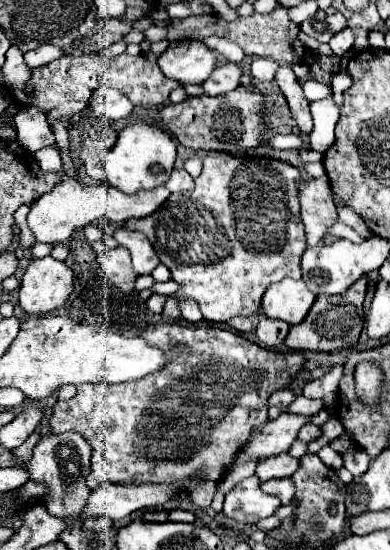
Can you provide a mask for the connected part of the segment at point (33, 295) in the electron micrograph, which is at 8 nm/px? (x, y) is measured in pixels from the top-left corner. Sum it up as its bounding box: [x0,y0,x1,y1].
[20,257,72,315]

